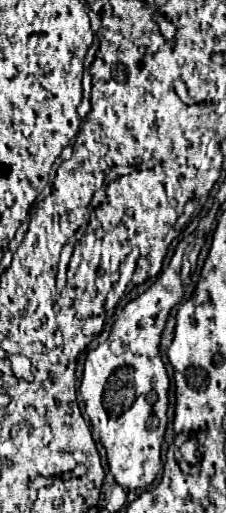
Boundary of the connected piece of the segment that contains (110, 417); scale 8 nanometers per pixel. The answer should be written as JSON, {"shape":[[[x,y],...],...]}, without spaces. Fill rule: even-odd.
{"shape":[[[175,262],[175,280],[159,280],[139,298],[129,302],[117,316],[109,338],[87,354],[81,396],[91,418],[93,430],[99,432],[107,450],[109,470],[117,484],[127,492],[149,486],[161,468],[161,442],[167,428],[169,376],[159,354],[159,340],[167,316],[183,298],[185,284]],[[123,366],[133,370],[121,370]]]}

